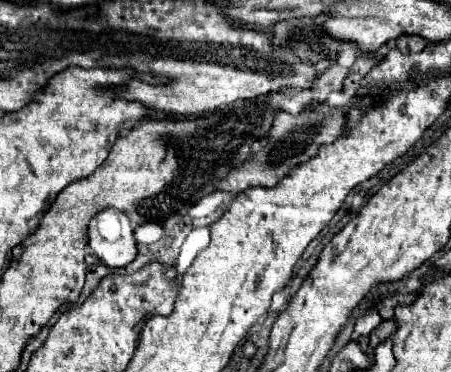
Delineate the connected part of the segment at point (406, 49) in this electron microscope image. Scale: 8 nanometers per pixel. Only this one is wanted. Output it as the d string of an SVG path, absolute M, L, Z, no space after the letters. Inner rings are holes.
M402 36L398 38L396 46L400 48L400 52L410 54L410 52L422 52L426 48L426 40L418 38L418 36Z

